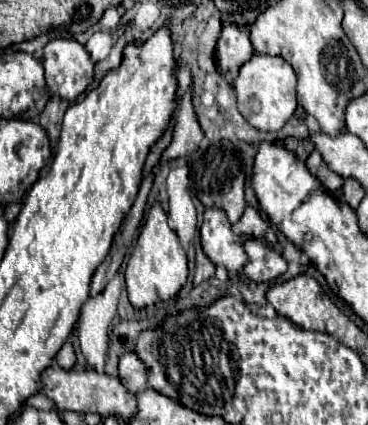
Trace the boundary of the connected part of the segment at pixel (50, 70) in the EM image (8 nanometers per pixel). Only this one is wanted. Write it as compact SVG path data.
M53 39L45 45L45 79L51 93L75 101L93 81L93 61L73 39Z

